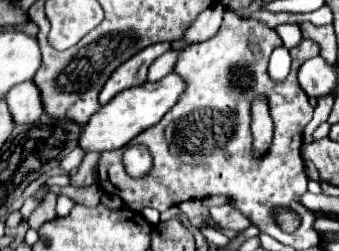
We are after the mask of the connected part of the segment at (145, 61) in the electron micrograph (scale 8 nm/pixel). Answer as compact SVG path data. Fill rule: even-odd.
M170 43L150 45L150 49L142 49L142 53L134 55L134 59L126 61L124 65L120 65L120 69L114 71L114 75L110 77L110 81L106 81L104 89L100 91L100 105L106 105L114 95L118 95L124 89L142 85L146 81L148 67L152 65L152 61L156 61L170 47L172 47Z

